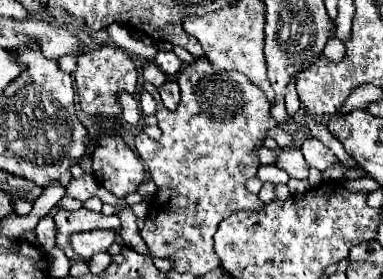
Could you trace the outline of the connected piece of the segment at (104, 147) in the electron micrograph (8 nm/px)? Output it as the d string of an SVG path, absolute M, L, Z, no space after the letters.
M102 133L92 153L94 177L116 197L134 193L144 181L144 165L122 137Z

